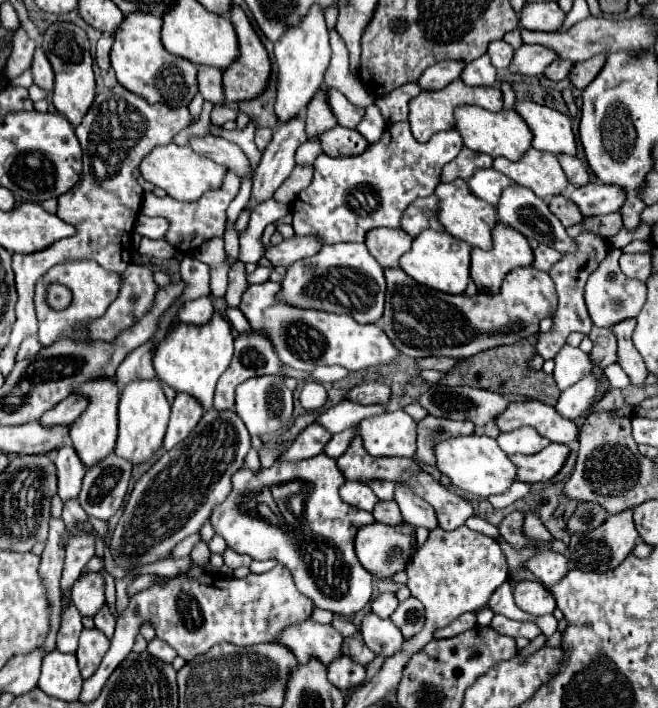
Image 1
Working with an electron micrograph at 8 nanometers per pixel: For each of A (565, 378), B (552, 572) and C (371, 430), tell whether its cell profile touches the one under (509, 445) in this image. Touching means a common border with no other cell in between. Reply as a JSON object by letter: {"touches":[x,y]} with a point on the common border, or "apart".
{"A":"apart","B":"apart","C":"apart"}

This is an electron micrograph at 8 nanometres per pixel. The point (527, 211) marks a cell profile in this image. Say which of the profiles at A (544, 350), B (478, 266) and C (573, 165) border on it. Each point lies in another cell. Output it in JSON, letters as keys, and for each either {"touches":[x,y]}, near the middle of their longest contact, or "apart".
{"A":{"touches":[575,248]},"B":{"touches":[514,229]},"C":"apart"}

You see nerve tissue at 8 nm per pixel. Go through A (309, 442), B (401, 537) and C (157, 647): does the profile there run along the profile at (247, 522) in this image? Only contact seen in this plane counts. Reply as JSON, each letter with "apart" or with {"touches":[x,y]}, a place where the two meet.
{"A":{"touches":[301,458]},"B":{"touches":[356,553]},"C":"apart"}

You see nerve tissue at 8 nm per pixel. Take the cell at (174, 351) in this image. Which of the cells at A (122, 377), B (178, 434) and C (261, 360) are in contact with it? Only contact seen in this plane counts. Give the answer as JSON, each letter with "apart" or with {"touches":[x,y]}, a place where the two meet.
{"A":{"touches":[153,364]},"B":{"touches":[193,397]},"C":{"touches":[224,371]}}

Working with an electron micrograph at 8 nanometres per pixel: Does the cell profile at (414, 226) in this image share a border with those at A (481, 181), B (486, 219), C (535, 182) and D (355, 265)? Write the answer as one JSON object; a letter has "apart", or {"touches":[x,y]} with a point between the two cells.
{"A":"apart","B":{"touches":[437,211]},"C":"apart","D":"apart"}

